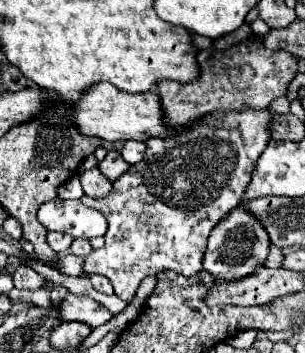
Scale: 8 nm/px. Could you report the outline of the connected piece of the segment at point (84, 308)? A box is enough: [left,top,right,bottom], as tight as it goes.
[59,294,115,328]

